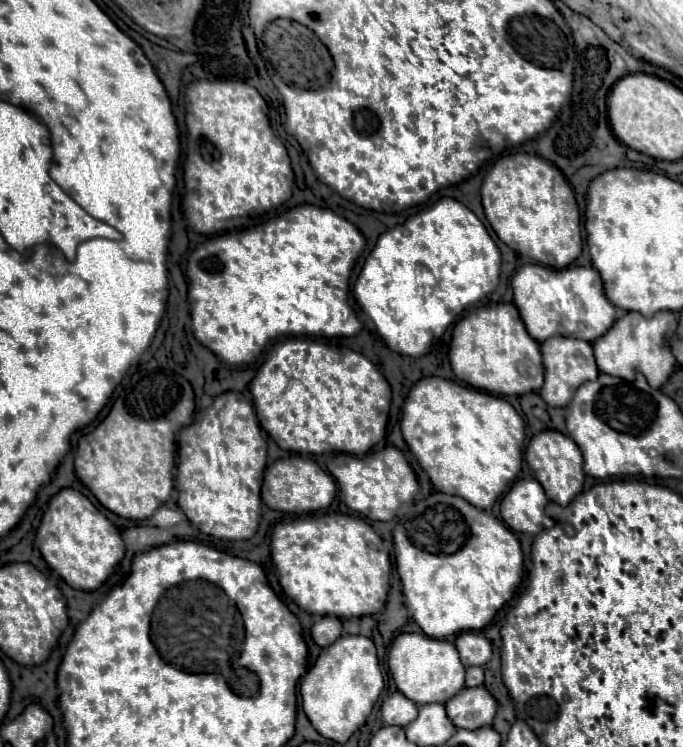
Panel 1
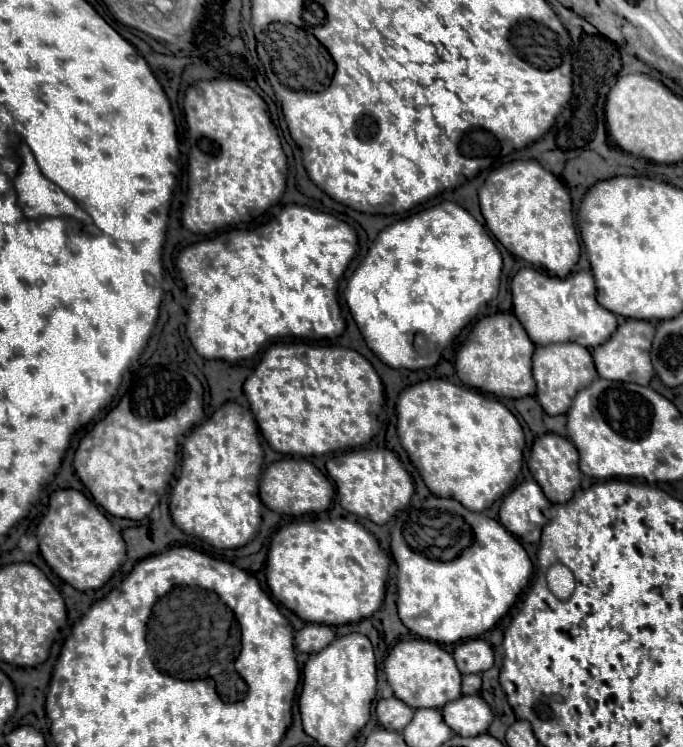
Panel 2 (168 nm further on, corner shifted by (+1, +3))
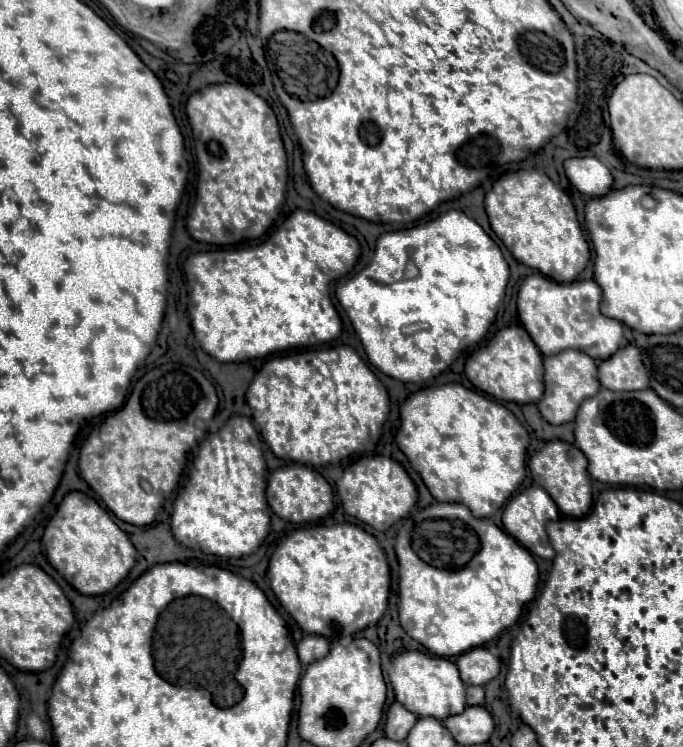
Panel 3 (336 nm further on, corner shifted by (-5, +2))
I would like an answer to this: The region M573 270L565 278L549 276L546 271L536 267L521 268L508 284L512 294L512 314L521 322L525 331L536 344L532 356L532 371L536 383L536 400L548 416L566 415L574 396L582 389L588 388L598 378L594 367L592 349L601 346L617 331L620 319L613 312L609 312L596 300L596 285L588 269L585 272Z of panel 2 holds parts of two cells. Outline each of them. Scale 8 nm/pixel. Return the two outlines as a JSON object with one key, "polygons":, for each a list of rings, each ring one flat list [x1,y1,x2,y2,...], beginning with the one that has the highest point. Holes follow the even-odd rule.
{"polygons":[[[530,266,521,268,510,279,508,287,512,294,512,314,521,322,521,325,529,335,529,339,536,344,536,347,554,343,573,342,592,351,592,349,601,346,601,344,609,340,609,337,612,337,617,331,620,324,619,317,603,308,596,300,596,285,593,273,588,269,585,269,585,272,577,272,578,270,573,270,565,278,556,278,549,276,546,271,540,271,536,267]],[[573,342,536,347,532,356,532,371,536,383,536,400,548,416,566,415,577,392,588,388,598,378,592,351]]]}

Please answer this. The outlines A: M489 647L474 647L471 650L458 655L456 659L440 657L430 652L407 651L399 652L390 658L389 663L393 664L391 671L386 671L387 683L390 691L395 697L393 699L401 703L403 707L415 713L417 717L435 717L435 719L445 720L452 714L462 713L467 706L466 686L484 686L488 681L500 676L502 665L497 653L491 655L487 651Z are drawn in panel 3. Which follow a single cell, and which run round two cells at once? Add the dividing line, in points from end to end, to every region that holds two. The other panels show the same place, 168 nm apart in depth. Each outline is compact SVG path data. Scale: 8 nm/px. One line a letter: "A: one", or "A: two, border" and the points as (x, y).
A: two, border (455, 659), (460, 679), (465, 686)

